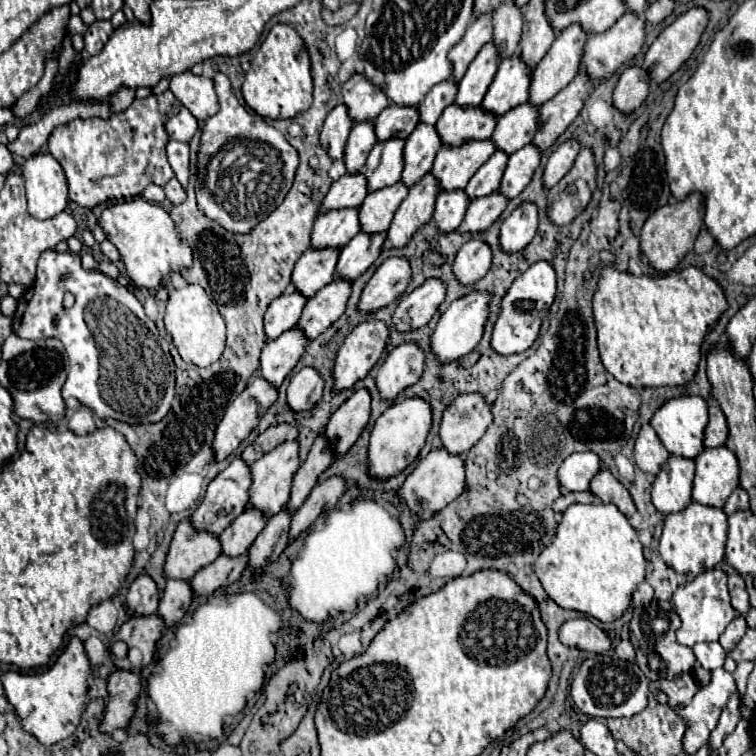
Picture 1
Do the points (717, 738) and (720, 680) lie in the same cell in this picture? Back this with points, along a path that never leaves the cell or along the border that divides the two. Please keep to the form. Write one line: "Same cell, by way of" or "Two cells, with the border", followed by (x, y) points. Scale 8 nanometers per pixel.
Two cells, with the border (708, 741), (710, 739), (711, 731), (715, 730), (715, 727), (719, 722), (721, 713), (724, 711), (724, 708), (727, 708), (728, 700), (737, 692)

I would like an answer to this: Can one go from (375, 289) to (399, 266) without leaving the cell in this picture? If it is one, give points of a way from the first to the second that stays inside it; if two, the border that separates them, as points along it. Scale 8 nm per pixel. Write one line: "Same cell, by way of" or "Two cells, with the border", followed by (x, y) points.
Same cell, by way of (384, 278)

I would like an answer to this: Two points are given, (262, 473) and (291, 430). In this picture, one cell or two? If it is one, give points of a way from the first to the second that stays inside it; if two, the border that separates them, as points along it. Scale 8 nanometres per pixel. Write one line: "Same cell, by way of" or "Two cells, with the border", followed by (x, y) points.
Two cells, with the border (250, 466), (256, 460), (261, 459), (263, 455), (278, 447), (283, 441), (298, 438)

